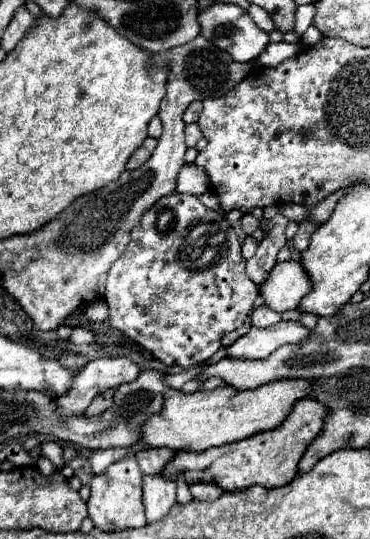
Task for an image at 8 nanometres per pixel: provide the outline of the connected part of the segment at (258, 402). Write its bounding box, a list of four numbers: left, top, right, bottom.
[142,380,312,452]

